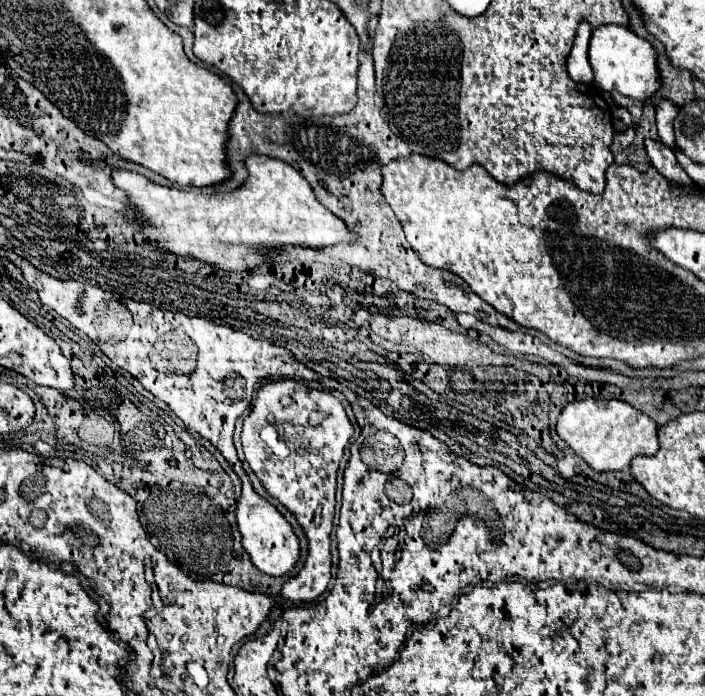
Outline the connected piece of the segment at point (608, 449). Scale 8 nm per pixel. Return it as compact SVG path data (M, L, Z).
M578 399L568 403L556 423L558 435L596 471L620 471L636 455L654 455L658 451L658 427L646 413L620 399Z

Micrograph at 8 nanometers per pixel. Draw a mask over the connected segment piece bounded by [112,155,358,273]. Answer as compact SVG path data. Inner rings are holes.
M252 155L244 161L244 167L248 171L248 177L244 185L240 185L234 191L228 193L188 193L178 189L168 189L164 185L152 183L140 173L134 171L112 171L112 181L118 189L122 189L128 197L128 209L132 213L132 223L138 225L142 237L146 243L154 249L166 251L170 255L182 255L182 257L194 257L218 271L250 271L260 269L262 265L268 265L270 269L270 255L276 253L280 247L330 247L336 243L352 243L358 239L358 235L330 209L322 207L322 203L314 197L314 191L310 189L310 183L284 161L266 157L266 155Z

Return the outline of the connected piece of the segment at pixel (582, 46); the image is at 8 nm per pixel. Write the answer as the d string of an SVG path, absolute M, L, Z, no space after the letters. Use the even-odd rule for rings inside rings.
M584 21L578 25L578 35L574 39L574 47L568 57L568 73L574 81L580 83L592 83L592 69L588 63L588 41L590 41L590 23Z

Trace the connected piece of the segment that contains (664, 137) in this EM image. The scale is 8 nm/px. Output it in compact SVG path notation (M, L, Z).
M660 99L660 105L656 105L656 125L658 125L658 135L664 145L672 149L674 143L674 133L672 133L672 121L678 115L678 105L674 105L670 99Z

